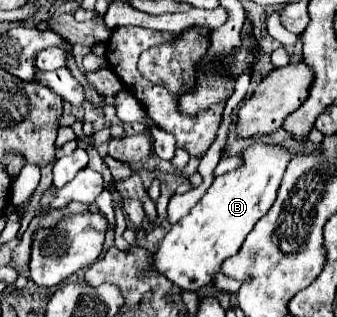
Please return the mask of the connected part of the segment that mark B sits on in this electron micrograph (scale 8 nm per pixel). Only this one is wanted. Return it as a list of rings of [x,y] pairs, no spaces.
[[[255,145],[243,153],[243,165],[231,173],[215,177],[203,199],[169,229],[153,253],[153,271],[165,275],[181,291],[199,291],[219,273],[225,259],[235,255],[251,227],[267,213],[275,201],[289,153],[277,145]]]

